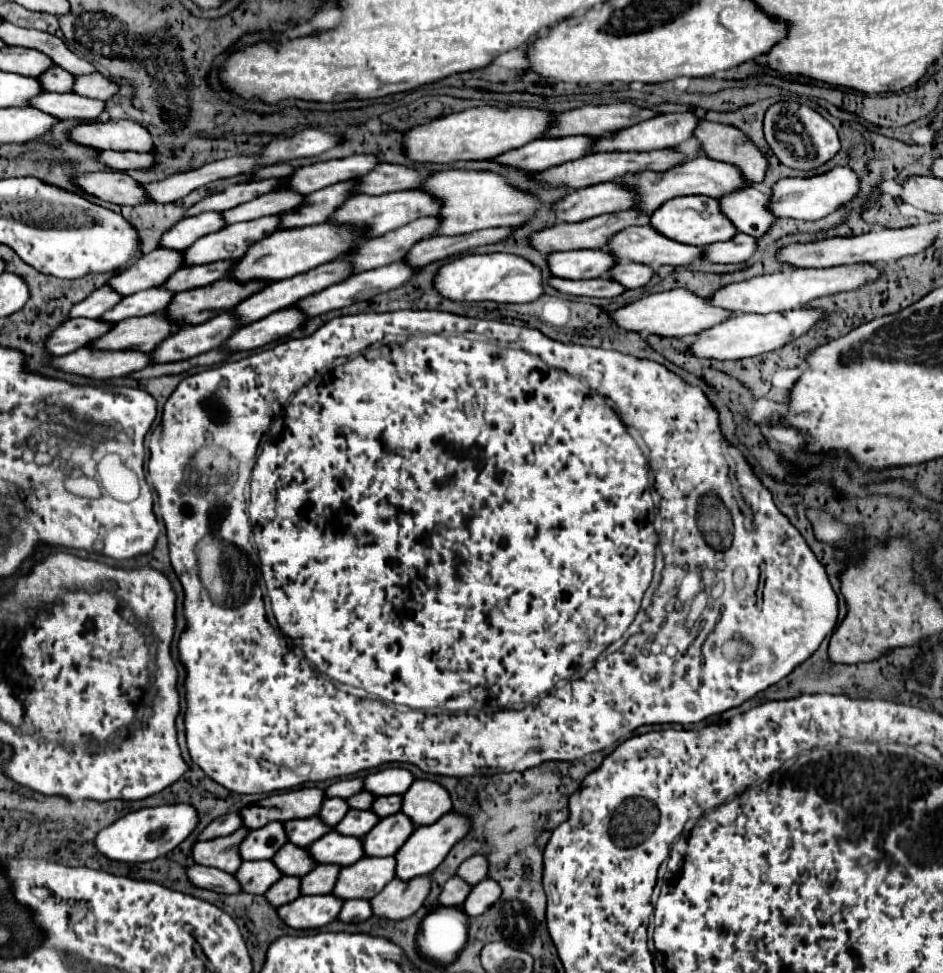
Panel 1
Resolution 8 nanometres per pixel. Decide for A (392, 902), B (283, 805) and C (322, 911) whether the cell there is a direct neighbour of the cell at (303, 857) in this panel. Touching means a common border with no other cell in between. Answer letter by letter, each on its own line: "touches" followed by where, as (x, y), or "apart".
A: apart
B: apart
C: apart

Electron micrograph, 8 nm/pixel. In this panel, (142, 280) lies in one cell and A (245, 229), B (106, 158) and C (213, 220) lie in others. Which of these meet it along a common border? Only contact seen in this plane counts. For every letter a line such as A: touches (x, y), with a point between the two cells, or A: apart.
A: touches (183, 259)
B: apart
C: touches (170, 249)

